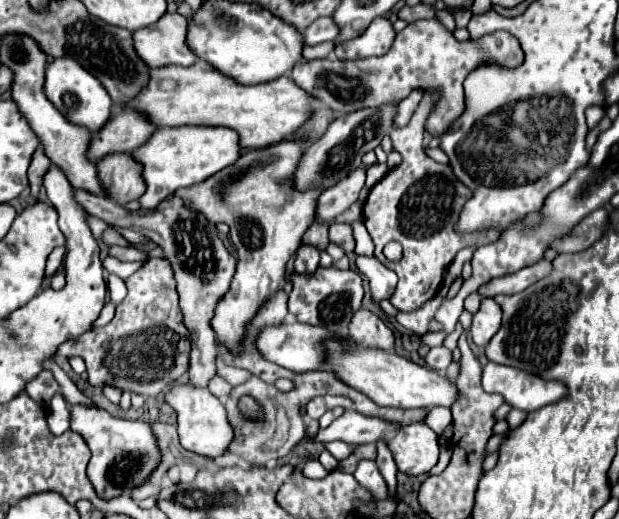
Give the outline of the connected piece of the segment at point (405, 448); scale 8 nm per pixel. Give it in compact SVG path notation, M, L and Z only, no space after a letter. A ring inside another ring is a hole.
M409 423L399 427L387 445L393 453L397 469L405 475L427 473L439 457L437 435L425 423Z

